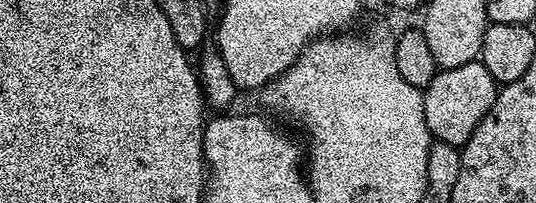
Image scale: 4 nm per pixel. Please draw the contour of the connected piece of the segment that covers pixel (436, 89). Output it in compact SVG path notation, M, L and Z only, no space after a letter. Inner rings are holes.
M481 60L463 63L463 67L451 67L437 72L435 79L423 91L423 115L430 138L448 145L463 146L479 127L483 115L491 111L499 92L499 82L487 71Z

